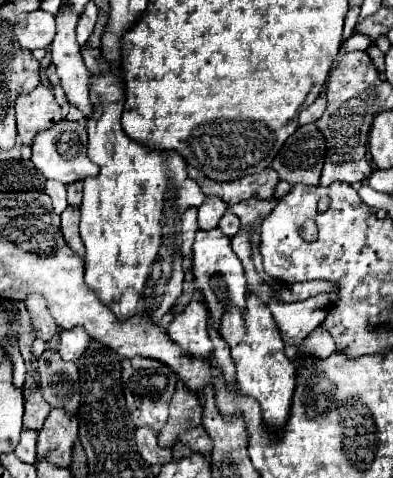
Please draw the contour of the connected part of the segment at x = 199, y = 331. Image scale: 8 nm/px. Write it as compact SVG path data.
M197 294L187 308L173 318L167 334L191 358L205 360L213 352L213 344L207 334L207 306L197 300Z

